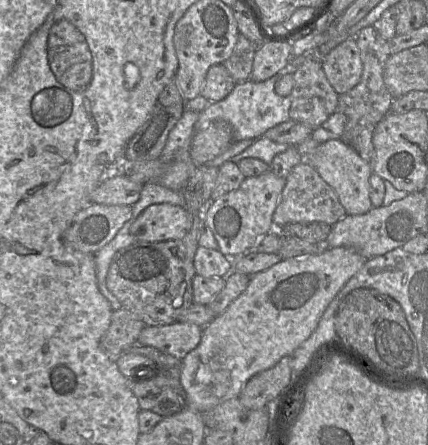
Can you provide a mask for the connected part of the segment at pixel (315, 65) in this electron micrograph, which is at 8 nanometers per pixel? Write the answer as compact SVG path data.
M306 60L292 75L294 86L290 94L290 120L305 124L312 129L317 129L337 111L339 95L328 82L321 63L318 61Z

